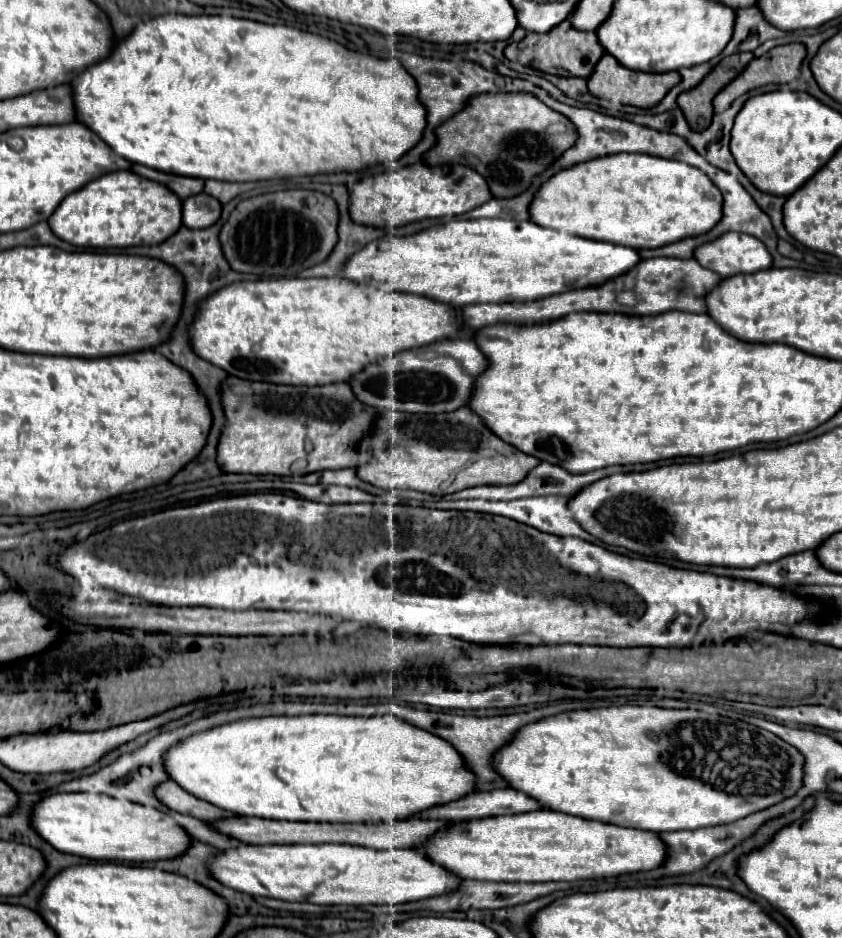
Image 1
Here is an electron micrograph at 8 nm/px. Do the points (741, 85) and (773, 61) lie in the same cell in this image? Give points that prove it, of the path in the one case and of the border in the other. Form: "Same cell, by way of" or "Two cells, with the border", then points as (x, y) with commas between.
Same cell, by way of (759, 75)

